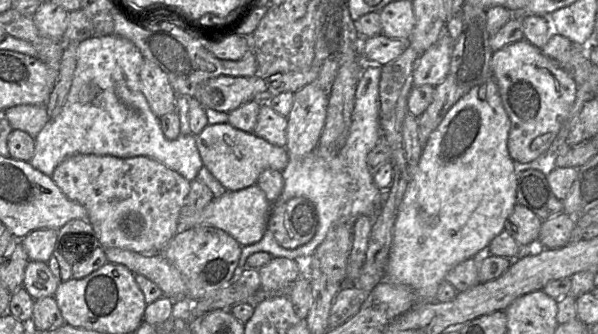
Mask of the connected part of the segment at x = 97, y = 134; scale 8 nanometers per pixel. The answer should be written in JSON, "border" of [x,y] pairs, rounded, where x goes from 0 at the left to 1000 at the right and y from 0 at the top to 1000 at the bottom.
{"border":[[[184,102],[177,108],[156,108],[130,129],[129,189],[117,269],[112,281],[110,299],[100,335],[94,344],[94,350],[84,353],[82,362],[75,371],[75,377],[69,386],[69,392],[57,410],[59,449],[55,470],[52,473],[52,479],[48,479],[50,491],[70,518],[85,527],[92,503],[102,485],[127,461],[186,464],[199,473],[246,467],[268,482],[281,503],[303,521],[318,545],[328,536],[328,527],[334,503],[339,497],[338,476],[328,434],[328,407],[321,398],[301,401],[294,416],[284,419],[274,404],[268,368],[268,353],[263,344],[259,344],[258,335],[253,329],[247,302],[242,293],[242,284],[239,281],[234,260],[232,219],[239,189],[241,171],[237,168],[232,147],[226,138],[226,132],[221,129],[217,120],[192,102]]]}

